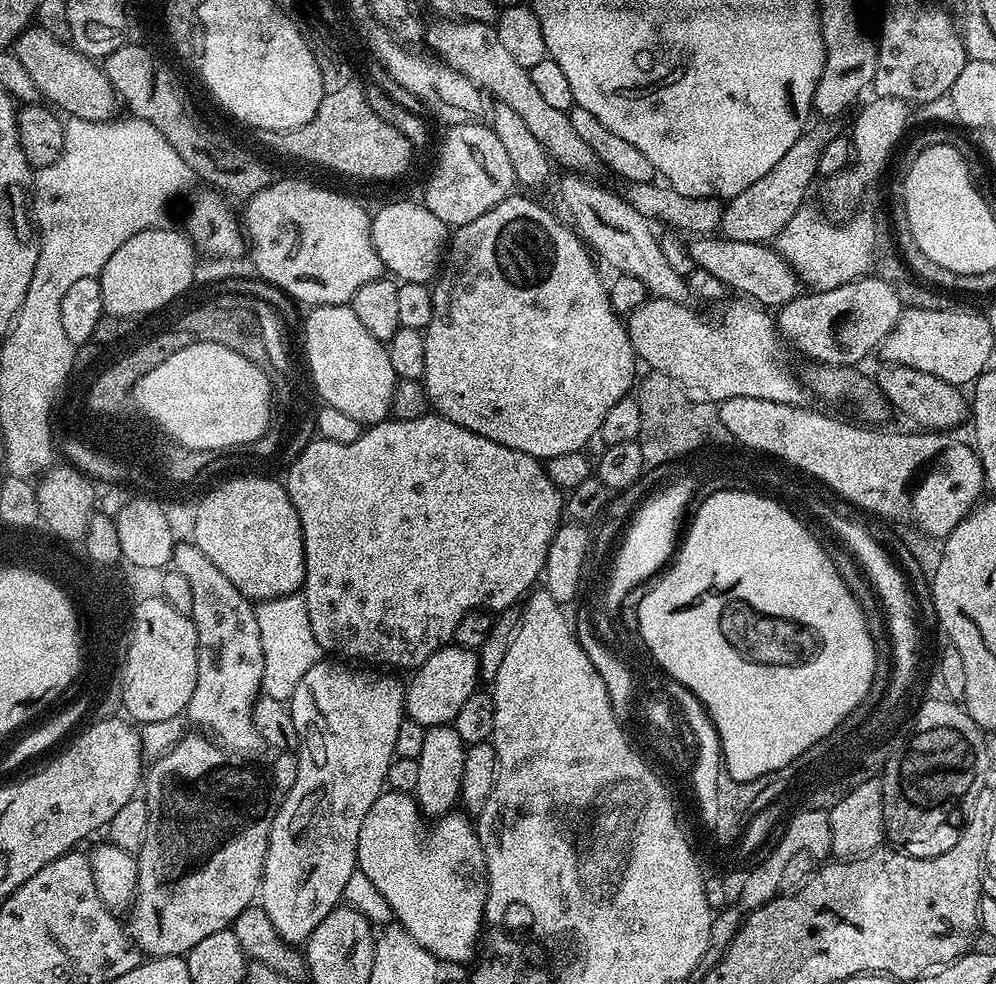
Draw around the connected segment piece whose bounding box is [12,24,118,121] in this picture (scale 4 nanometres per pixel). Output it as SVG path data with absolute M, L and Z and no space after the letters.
M31 24L13 41L12 51L30 74L35 91L59 111L64 110L65 115L86 121L104 121L115 117L118 102L105 69L98 68L91 57L77 52L67 41L54 38L48 30Z

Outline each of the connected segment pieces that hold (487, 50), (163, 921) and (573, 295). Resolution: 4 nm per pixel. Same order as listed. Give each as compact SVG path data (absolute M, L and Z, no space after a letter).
M436 18L432 25L430 23L427 25L426 44L433 48L431 51L449 68L452 68L458 74L462 74L470 82L474 82L476 87L487 93L489 97L491 97L490 95L496 96L492 98L495 98L501 104L510 106L510 110L514 110L514 114L518 114L518 118L522 118L522 122L526 122L527 128L530 129L530 134L534 134L534 138L538 138L538 142L542 142L542 146L548 151L549 157L559 167L561 164L561 169L581 174L592 174L592 171L598 168L594 150L590 150L590 146L586 146L586 142L582 142L578 130L574 130L574 126L570 122L568 113L562 110L554 110L554 106L549 106L543 100L540 91L535 88L534 82L530 82L528 69L518 66L518 62L514 62L514 57L506 51L506 46L502 46L495 27L491 23L482 20Z
M185 734L181 737L179 741L168 752L165 752L162 756L159 757L155 761L156 764L147 769L146 772L146 783L142 788L142 798L148 804L148 814L149 821L146 822L146 838L142 842L142 846L140 847L140 851L138 853L138 863L140 866L140 877L138 878L138 882L136 883L136 899L134 901L134 905L130 910L130 915L127 917L129 920L126 920L126 928L130 933L130 939L133 944L136 945L137 949L145 957L151 958L153 956L184 956L193 948L194 946L198 946L198 942L202 942L202 938L206 938L209 934L218 934L218 930L222 930L223 928L231 928L232 923L238 918L238 914L242 914L242 910L246 910L247 908L254 903L257 899L258 893L260 891L260 879L262 878L262 874L264 873L264 859L266 858L266 854L268 853L268 835L270 834L270 830L272 829L272 818L274 815L273 809L270 807L268 809L268 794L270 795L269 789L266 787L264 789L264 784L259 780L258 777L255 776L254 773L251 772L248 768L231 768L230 765L224 764L224 756L225 753L222 751L221 745L219 743L213 742L207 735L204 734L195 734L196 736L191 736L191 734Z
M520 195L524 196L507 196L502 202L498 202L498 206L486 210L482 218L474 218L474 222L459 225L451 233L450 243L446 249L446 263L432 288L434 314L428 327L423 329L426 370L422 383L428 395L431 411L435 415L446 418L474 434L482 434L502 446L522 450L541 462L547 462L558 454L570 454L587 449L587 444L592 439L597 439L602 418L606 418L606 413L614 407L614 402L633 391L638 380L638 357L628 337L625 321L612 309L612 304L608 301L608 290L605 281L600 281L600 272L596 269L597 261L593 253L567 223L564 225L558 217L551 216L542 205L535 204L528 197L531 195Z

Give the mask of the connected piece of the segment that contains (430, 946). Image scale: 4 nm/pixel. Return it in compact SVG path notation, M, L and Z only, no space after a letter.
M385 790L374 802L374 806L370 806L358 830L358 871L366 874L366 878L370 878L374 886L378 886L378 894L386 898L399 927L407 930L430 955L445 965L467 965L477 955L476 944L478 948L478 941L486 928L484 907L488 897L488 871L484 842L481 833L476 833L475 826L467 818L469 819L463 811L453 810L447 816L439 817L433 823L436 825L427 832L420 828L422 813L412 796Z

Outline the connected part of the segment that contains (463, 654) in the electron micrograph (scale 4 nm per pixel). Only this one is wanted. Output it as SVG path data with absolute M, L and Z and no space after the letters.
M445 646L439 648L422 667L415 669L411 673L412 681L407 681L404 693L404 710L407 719L418 722L424 729L436 728L439 724L451 725L455 721L458 710L462 707L462 702L470 698L470 694L478 691L478 681L480 680L480 657L473 649L459 646Z

